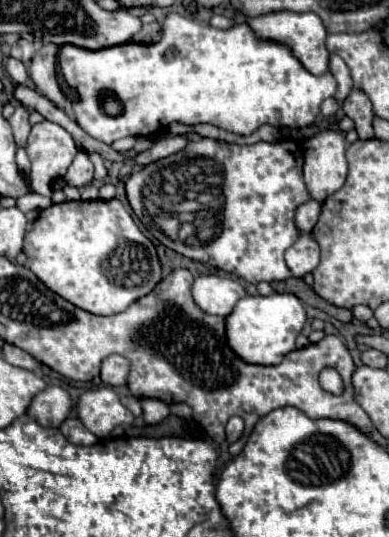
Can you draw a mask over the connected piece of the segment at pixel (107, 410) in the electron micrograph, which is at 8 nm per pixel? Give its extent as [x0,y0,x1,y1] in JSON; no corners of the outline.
[77,387,133,437]

